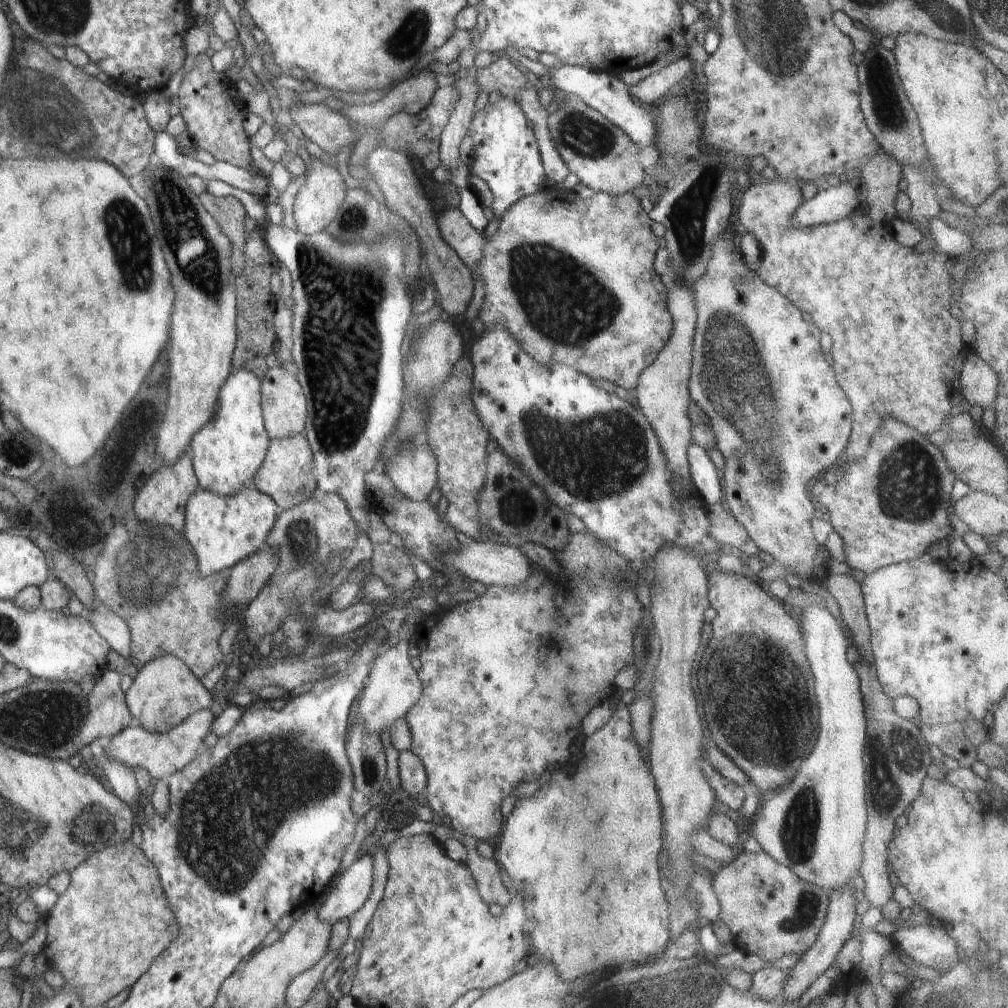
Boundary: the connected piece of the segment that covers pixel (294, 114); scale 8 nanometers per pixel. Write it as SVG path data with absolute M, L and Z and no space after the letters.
M292 101L290 118L314 144L328 153L336 153L344 144L358 141L350 120L329 109L325 104Z

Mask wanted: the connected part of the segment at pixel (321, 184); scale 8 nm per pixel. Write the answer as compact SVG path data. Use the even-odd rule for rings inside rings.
M313 158L311 170L307 170L304 184L300 187L294 200L293 217L297 230L307 235L326 231L325 229L335 219L339 208L345 201L345 192L348 187L338 170Z

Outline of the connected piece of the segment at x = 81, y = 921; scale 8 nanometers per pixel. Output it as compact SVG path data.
M114 839L109 848L100 847L99 852L88 856L69 874L71 880L68 888L60 894L49 917L46 917L48 940L43 949L41 965L56 966L57 969L90 968L90 986L82 986L80 998L84 1007L101 1006L122 990L133 987L140 976L146 975L156 956L178 940L180 928L170 902L162 892L154 864L131 840Z

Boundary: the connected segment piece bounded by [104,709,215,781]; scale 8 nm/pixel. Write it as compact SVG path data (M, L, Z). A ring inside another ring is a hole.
M210 709L192 712L190 716L186 716L182 724L178 724L176 728L170 728L168 732L148 732L134 720L132 726L118 732L116 736L104 743L105 756L114 758L130 768L142 766L152 779L167 781L174 772L180 772L194 760L202 748L203 739L211 731L214 716Z

